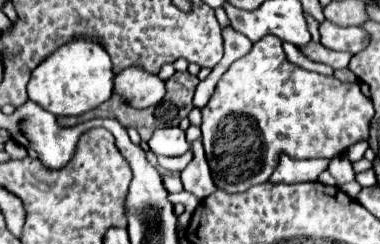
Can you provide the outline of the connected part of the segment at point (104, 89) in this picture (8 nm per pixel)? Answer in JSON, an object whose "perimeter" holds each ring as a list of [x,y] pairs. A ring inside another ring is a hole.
{"perimeter":[[[73,40],[57,48],[33,72],[27,84],[27,94],[33,102],[55,116],[79,116],[111,98],[113,70],[109,54],[95,42]]]}

